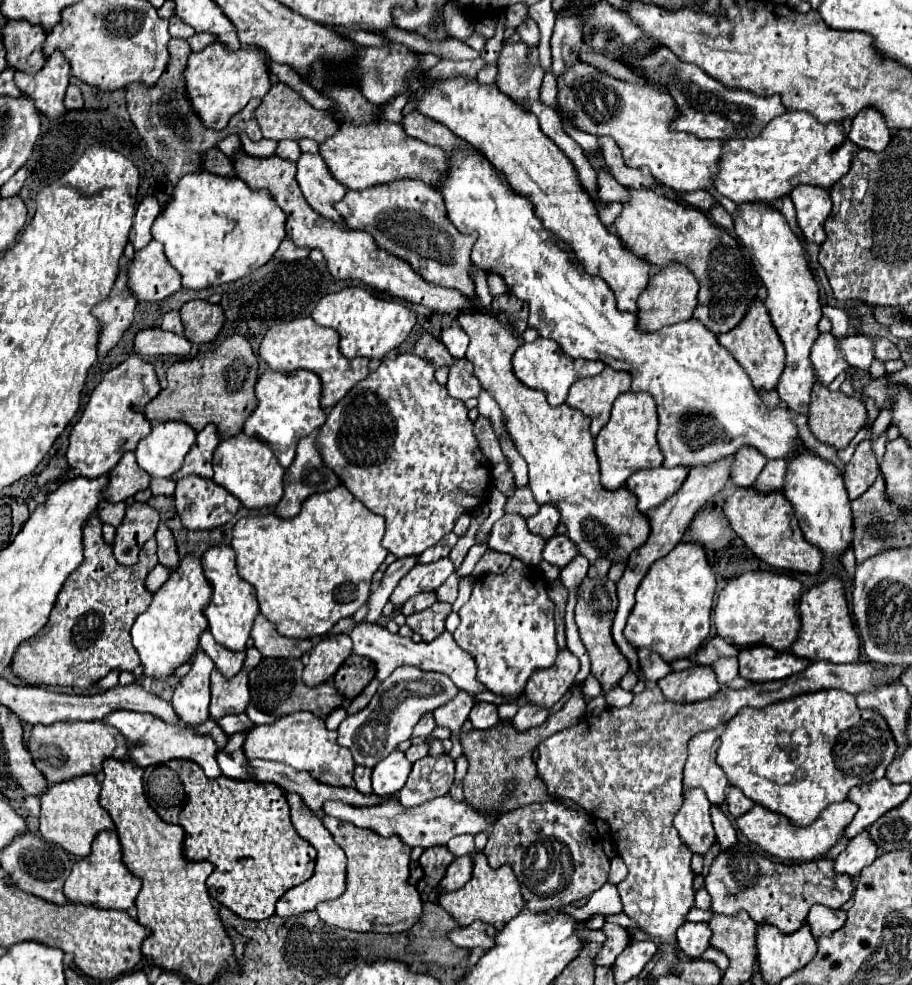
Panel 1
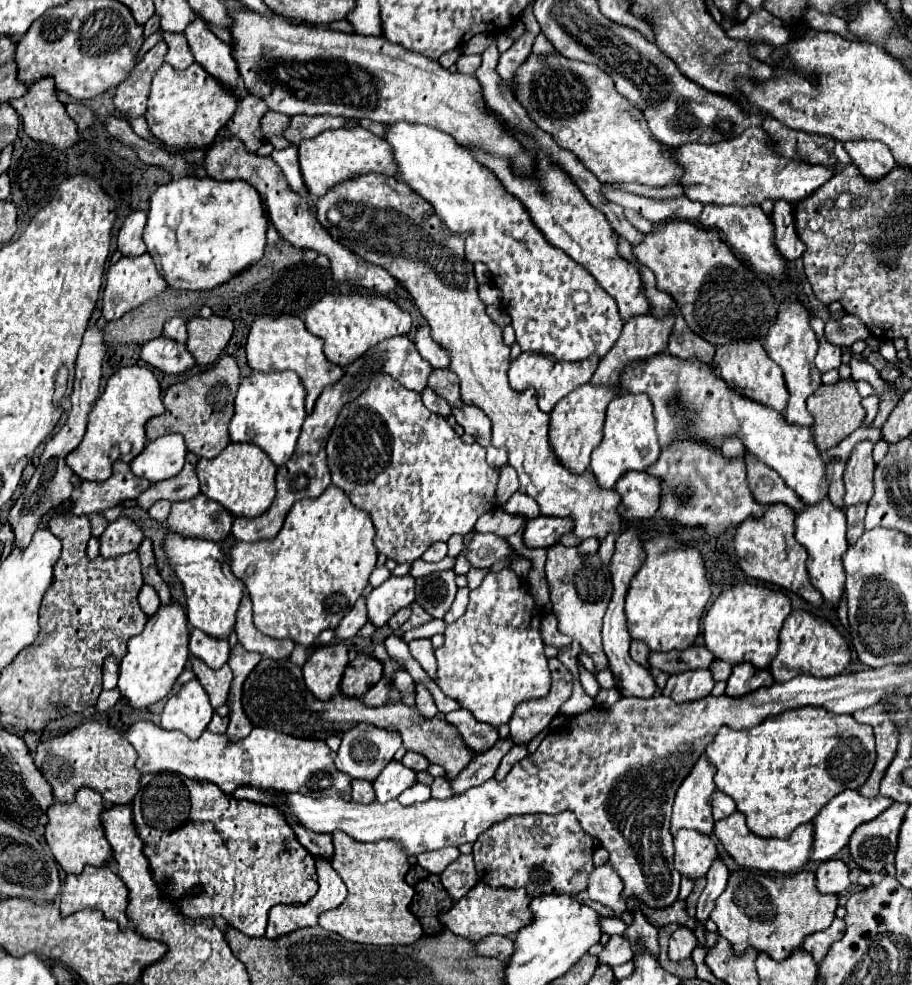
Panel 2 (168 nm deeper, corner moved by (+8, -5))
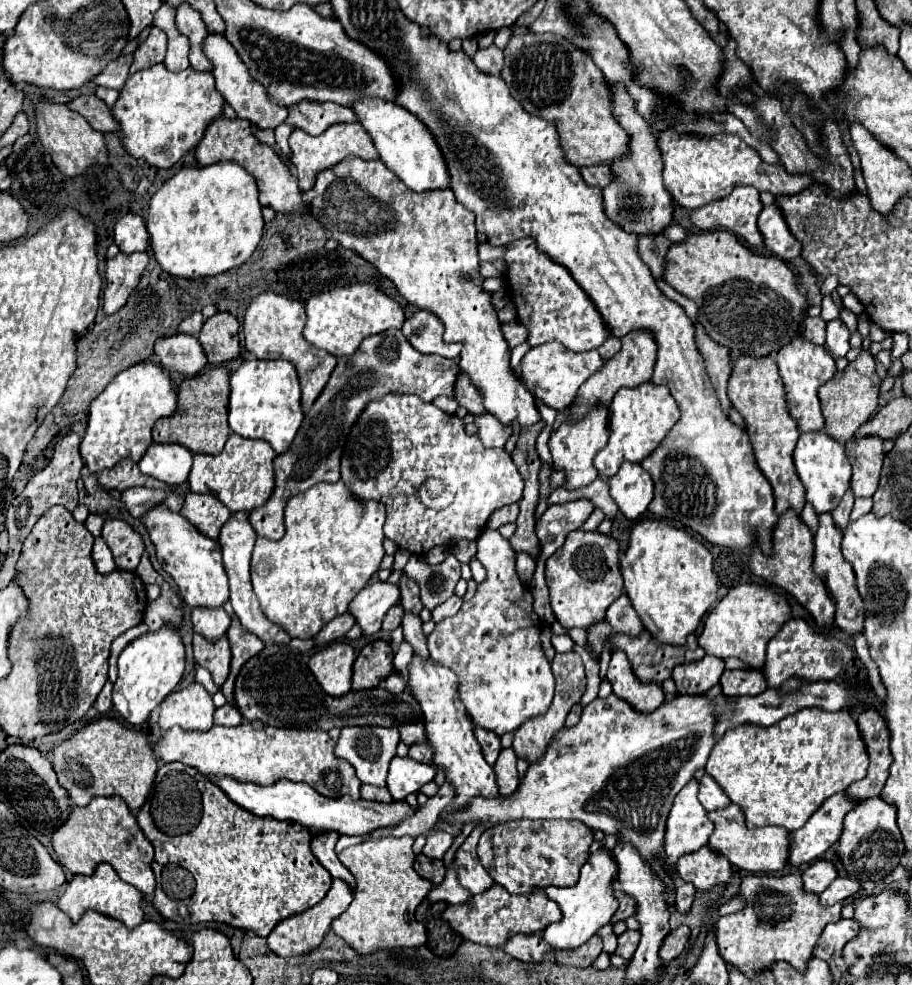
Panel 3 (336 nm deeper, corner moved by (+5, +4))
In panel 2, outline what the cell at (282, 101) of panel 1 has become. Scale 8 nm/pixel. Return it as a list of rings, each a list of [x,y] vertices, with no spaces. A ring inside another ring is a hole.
[[[268,109],[264,113],[264,117],[260,119],[260,129],[262,129],[262,135],[264,135],[266,141],[272,135],[284,135],[284,131],[288,129],[288,125],[290,125],[290,117],[284,115],[284,113],[276,113],[272,109]]]

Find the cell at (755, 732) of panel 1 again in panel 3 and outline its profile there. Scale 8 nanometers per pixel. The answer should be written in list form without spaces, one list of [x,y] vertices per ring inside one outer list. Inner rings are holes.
[[[807,708],[767,730],[759,730],[759,726],[727,730],[723,742],[713,746],[705,770],[719,782],[727,798],[743,810],[749,828],[781,826],[793,832],[829,796],[865,778],[867,762],[867,750],[863,750],[851,712],[839,710],[831,714],[823,708]]]

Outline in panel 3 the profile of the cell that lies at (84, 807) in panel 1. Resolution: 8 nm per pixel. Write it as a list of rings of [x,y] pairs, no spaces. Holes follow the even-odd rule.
[[[93,798],[85,808],[73,808],[71,818],[53,834],[53,848],[61,866],[73,874],[93,874],[101,862],[107,862],[127,884],[135,886],[143,896],[155,890],[155,876],[151,870],[153,846],[143,836],[135,814],[127,804],[115,798]]]

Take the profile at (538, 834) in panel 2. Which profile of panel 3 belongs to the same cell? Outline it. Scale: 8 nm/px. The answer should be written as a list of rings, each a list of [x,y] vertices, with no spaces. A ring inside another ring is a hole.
[[[511,820],[497,824],[483,832],[477,844],[477,856],[495,884],[501,884],[509,894],[529,894],[533,890],[543,890],[547,886],[575,886],[579,880],[579,870],[589,858],[589,846],[593,842],[593,832],[583,826],[583,822],[571,820]]]

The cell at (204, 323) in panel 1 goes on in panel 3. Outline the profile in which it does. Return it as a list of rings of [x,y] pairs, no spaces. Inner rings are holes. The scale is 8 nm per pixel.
[[[219,312],[203,324],[199,342],[205,348],[207,360],[213,366],[239,358],[239,324],[235,316]]]

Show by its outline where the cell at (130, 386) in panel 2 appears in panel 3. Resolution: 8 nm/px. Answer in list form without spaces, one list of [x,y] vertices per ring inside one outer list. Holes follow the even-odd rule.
[[[139,362],[131,368],[125,368],[119,372],[107,386],[105,390],[91,402],[89,406],[89,416],[87,416],[87,432],[81,442],[81,456],[85,458],[85,466],[93,472],[99,474],[105,468],[113,468],[119,460],[131,458],[133,462],[139,462],[145,450],[151,446],[151,430],[159,418],[169,418],[175,414],[177,408],[177,392],[173,390],[169,374],[161,368],[161,364],[155,362]]]

